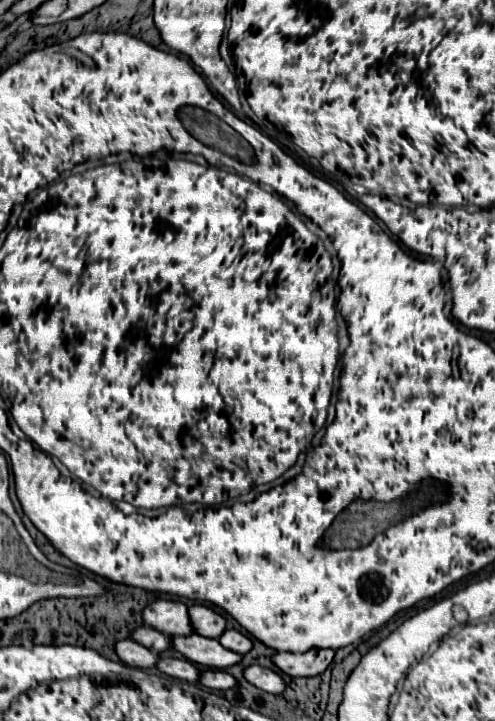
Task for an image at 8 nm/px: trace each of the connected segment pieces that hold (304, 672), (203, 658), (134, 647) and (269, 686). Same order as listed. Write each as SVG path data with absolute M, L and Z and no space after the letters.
M310 649L308 653L274 653L272 663L290 677L314 677L332 663L332 649Z
M194 633L186 635L186 637L172 637L172 647L178 653L182 653L188 661L204 665L204 667L224 669L242 659L238 653L224 649L218 643L218 639L206 639L206 637L194 635Z
M132 639L118 641L118 643L114 645L114 649L116 649L116 655L120 657L120 661L126 663L126 665L130 665L130 667L150 669L150 667L154 667L156 661L158 661L158 655L156 655L156 653L148 651L146 647L138 645L138 643L132 641Z
M252 665L252 667L246 667L244 669L244 679L248 683L252 683L254 687L266 691L266 693L280 693L284 689L284 681L278 673L266 669L266 667L258 667L258 665Z

